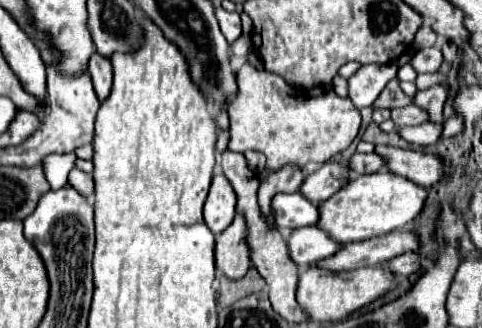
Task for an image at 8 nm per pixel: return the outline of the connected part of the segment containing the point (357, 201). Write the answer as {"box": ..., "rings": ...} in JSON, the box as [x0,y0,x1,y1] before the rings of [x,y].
{"box":[317,170,429,244],"rings":[[[379,170],[375,174],[363,174],[347,182],[345,188],[341,188],[335,196],[331,196],[325,204],[321,204],[321,224],[317,226],[323,228],[333,240],[341,244],[381,236],[399,230],[413,218],[417,218],[425,206],[427,194],[429,194],[427,188],[421,188],[415,182],[405,180],[403,176],[387,170]]]}

